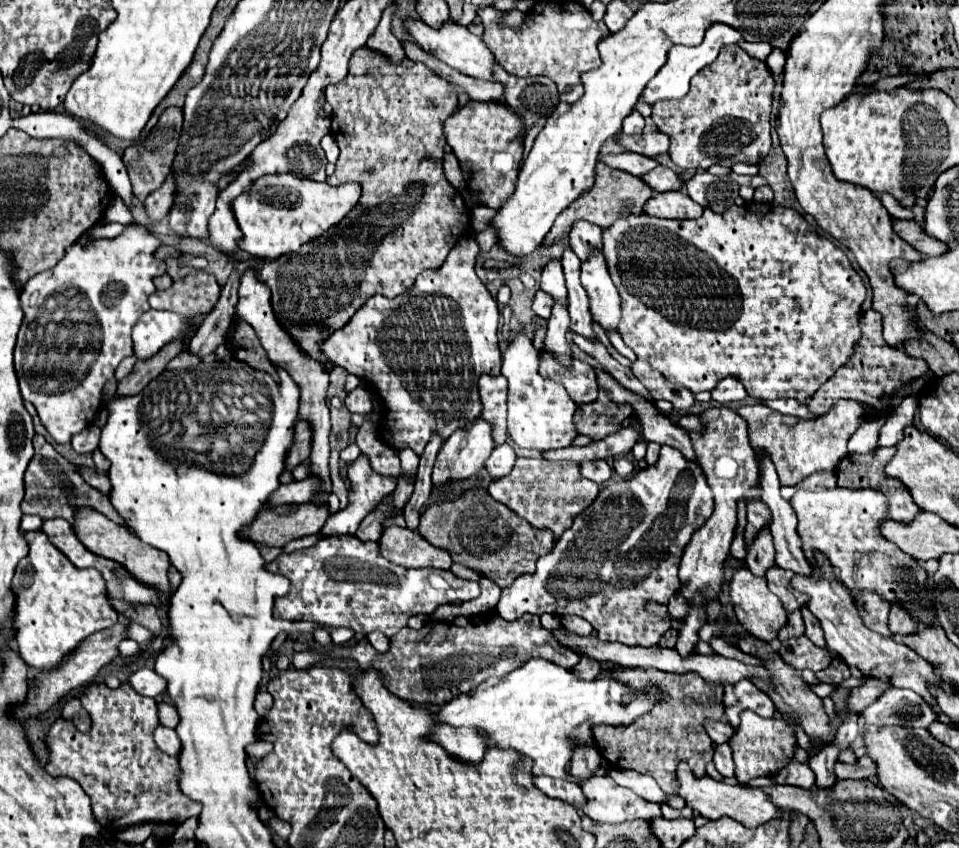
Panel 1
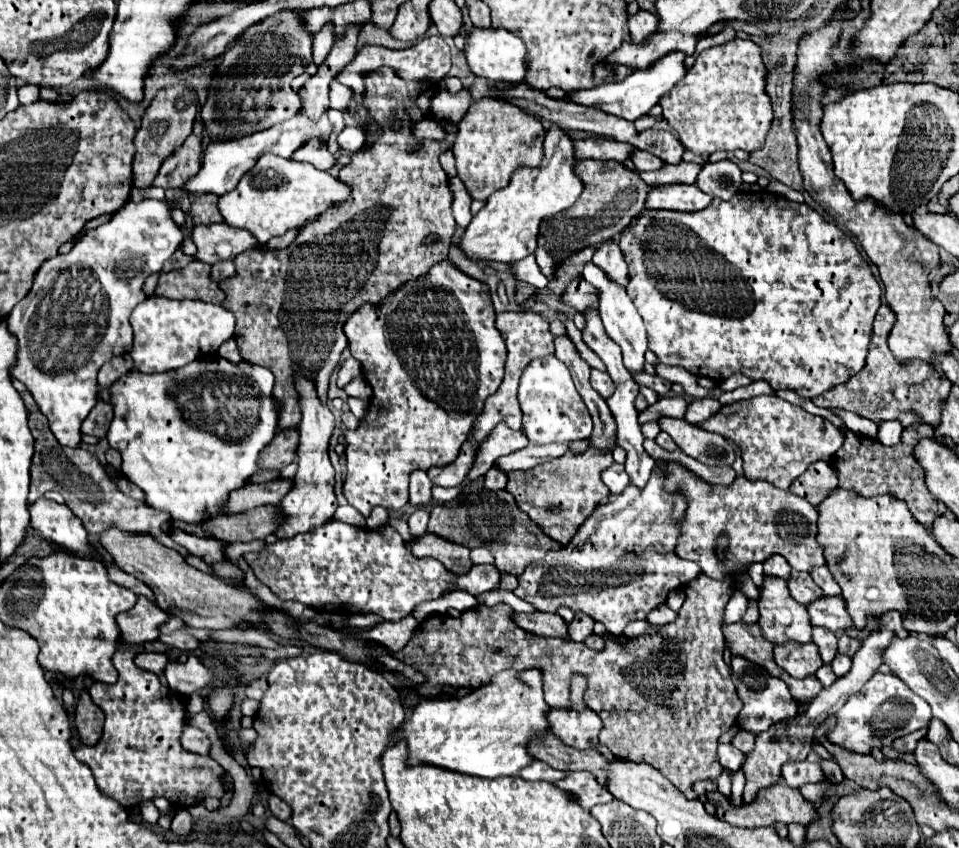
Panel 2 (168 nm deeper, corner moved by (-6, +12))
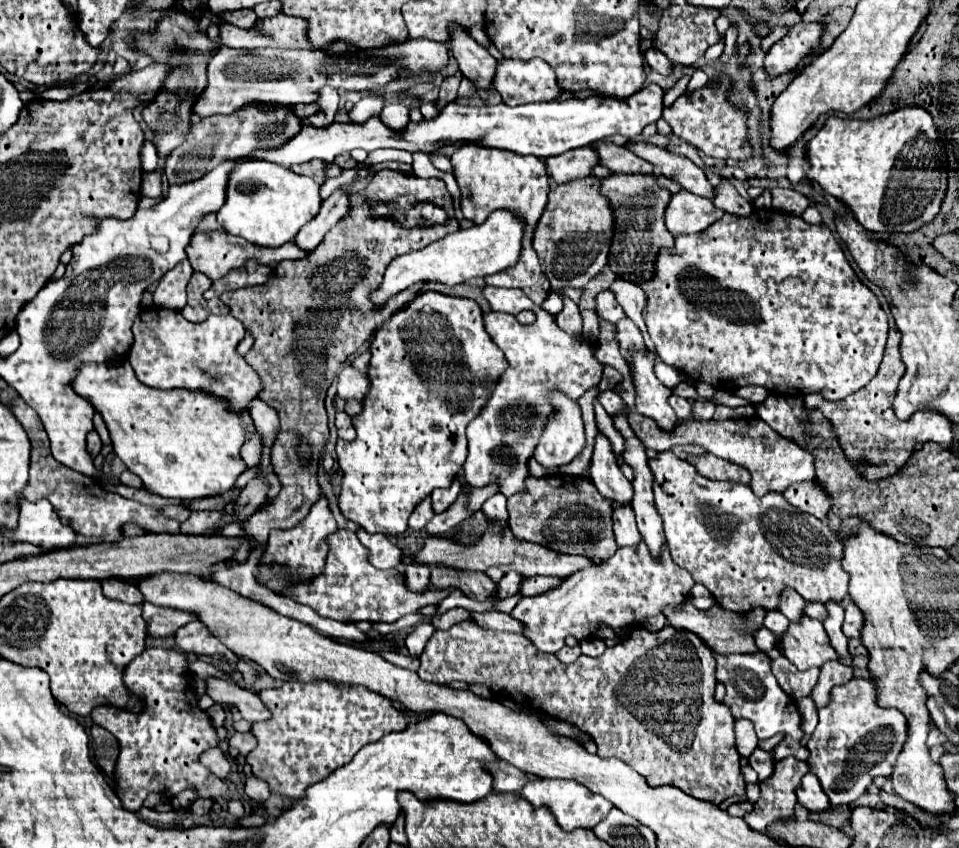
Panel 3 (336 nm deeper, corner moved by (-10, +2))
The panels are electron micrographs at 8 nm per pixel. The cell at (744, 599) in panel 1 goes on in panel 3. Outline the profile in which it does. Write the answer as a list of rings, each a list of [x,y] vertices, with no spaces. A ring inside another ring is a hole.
[[[803,616],[799,624],[789,624],[779,638],[779,652],[799,670],[807,670],[811,666],[819,668],[827,660],[837,660],[823,624],[809,616]]]

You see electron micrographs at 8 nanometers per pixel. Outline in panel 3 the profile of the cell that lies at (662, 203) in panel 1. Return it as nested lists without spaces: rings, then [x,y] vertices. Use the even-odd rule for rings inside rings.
[[[681,190],[671,196],[671,202],[665,210],[665,224],[673,236],[693,234],[709,228],[721,216],[723,210],[715,208],[709,198]]]

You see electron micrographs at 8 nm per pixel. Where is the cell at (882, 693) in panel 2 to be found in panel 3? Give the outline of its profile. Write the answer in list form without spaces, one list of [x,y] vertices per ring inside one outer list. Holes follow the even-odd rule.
[[[853,678],[839,688],[831,688],[831,700],[819,708],[819,724],[811,734],[809,748],[809,766],[811,772],[819,778],[825,794],[829,796],[831,806],[853,804],[871,784],[875,776],[889,776],[891,768],[907,740],[907,718],[897,708],[879,708],[877,688],[871,680]]]

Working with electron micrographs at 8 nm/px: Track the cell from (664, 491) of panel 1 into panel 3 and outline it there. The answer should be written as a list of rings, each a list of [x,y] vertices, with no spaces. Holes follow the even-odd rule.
[[[639,542],[635,548],[617,548],[617,552],[599,562],[599,564],[591,564],[571,576],[567,576],[561,586],[547,590],[545,594],[539,596],[523,596],[519,600],[519,604],[513,608],[511,616],[521,620],[527,630],[525,636],[543,652],[559,652],[565,645],[565,638],[573,636],[579,642],[583,642],[585,638],[591,636],[591,632],[595,632],[595,624],[607,624],[613,632],[621,632],[625,626],[635,626],[645,618],[657,616],[661,614],[663,608],[667,608],[667,604],[679,604],[683,600],[687,600],[689,590],[693,588],[695,580],[689,576],[687,570],[679,568],[667,550],[667,544],[663,544],[663,556],[659,556],[659,560],[655,560],[647,548],[645,542]]]

